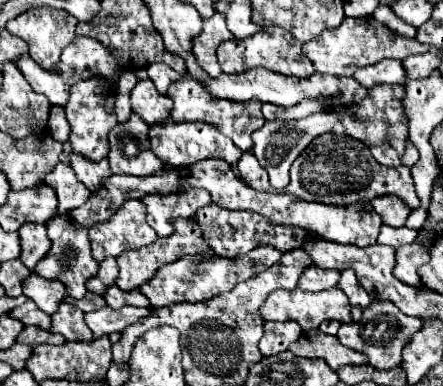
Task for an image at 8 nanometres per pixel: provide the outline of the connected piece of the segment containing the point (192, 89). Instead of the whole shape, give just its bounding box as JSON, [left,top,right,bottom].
[167,73,265,151]

